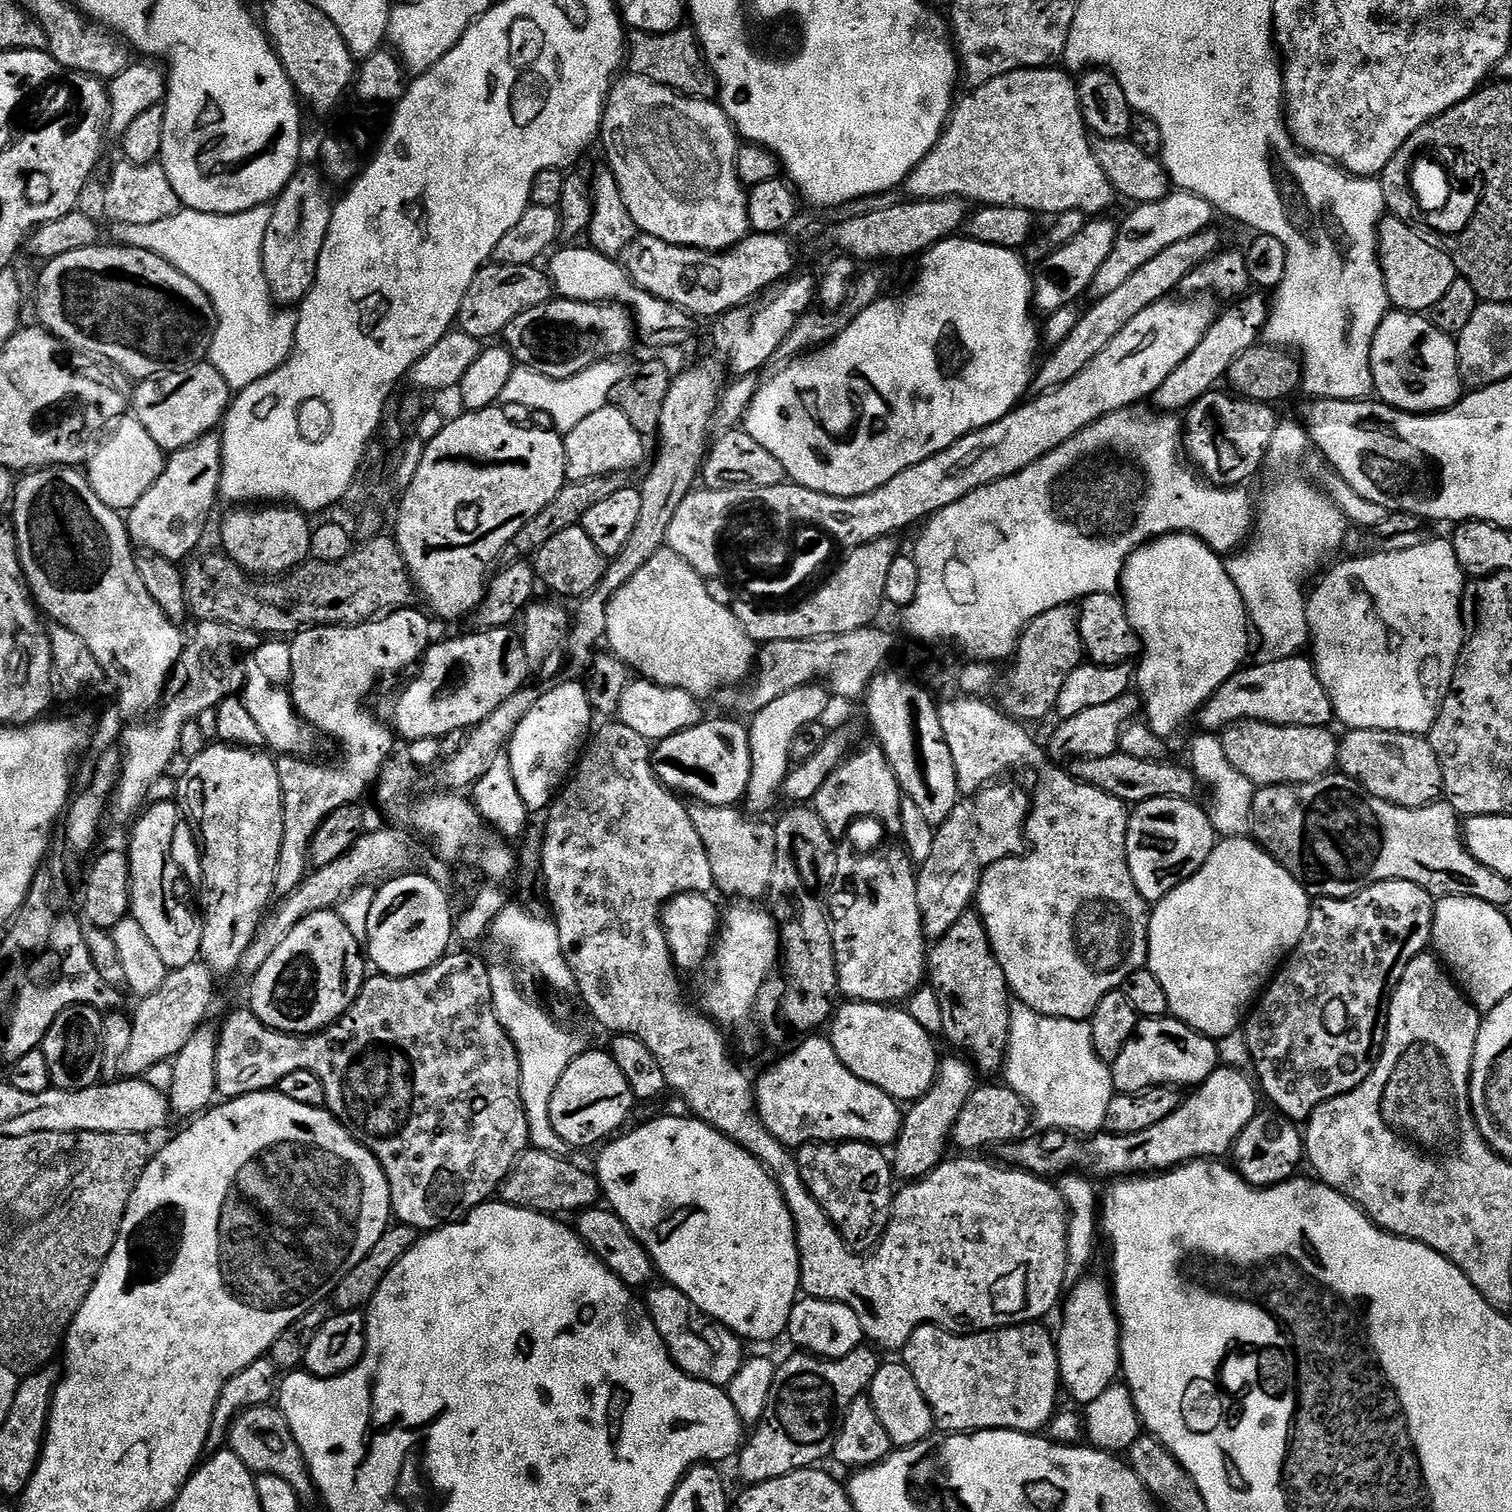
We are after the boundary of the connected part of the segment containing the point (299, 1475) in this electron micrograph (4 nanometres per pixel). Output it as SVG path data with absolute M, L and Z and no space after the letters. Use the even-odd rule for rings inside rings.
M263 1404L240 1413L232 1424L232 1429L228 1431L227 1447L234 1454L238 1454L238 1458L242 1458L242 1462L254 1474L274 1474L274 1478L290 1482L301 1501L308 1502L314 1496L312 1478L308 1475L304 1456L300 1453L298 1442L279 1407Z

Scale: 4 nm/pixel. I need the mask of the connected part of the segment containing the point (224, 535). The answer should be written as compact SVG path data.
M240 506L225 518L220 524L220 540L224 543L223 551L228 555L228 557L235 562L239 568L244 569L245 572L257 577L257 578L279 578L289 572L294 568L300 567L301 564L305 563L310 556L310 538L312 537L313 525L308 524L309 517L305 513L301 512L298 508L293 508L291 506Z

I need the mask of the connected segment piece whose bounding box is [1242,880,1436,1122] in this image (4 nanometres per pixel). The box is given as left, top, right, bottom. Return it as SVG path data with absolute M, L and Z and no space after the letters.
M1383 880L1377 884L1371 884L1369 888L1362 889L1358 894L1346 897L1345 900L1325 896L1312 904L1312 913L1308 919L1306 934L1302 934L1302 942L1298 942L1298 946L1293 950L1291 956L1284 961L1282 967L1272 977L1268 987L1264 989L1251 1009L1242 1028L1252 1059L1251 1071L1258 1081L1259 1091L1263 1093L1266 1100L1266 1095L1268 1095L1268 1100L1272 1103L1269 1105L1275 1111L1281 1112L1291 1120L1306 1122L1312 1117L1318 1106L1354 1090L1358 1086L1362 1086L1362 1082L1366 1082L1366 1078L1378 1062L1380 1051L1384 1048L1384 1039L1388 1033L1388 1011L1394 990L1400 985L1402 974L1406 974L1406 966L1410 966L1410 962L1414 962L1414 958L1421 955L1432 943L1435 909L1434 897L1429 892L1422 890L1422 886L1414 886L1414 882L1405 880Z

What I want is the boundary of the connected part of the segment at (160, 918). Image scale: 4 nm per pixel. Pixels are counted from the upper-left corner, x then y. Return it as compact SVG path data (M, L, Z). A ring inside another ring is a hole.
M149 803L135 817L131 825L132 841L126 847L132 875L131 919L142 926L146 938L150 938L154 950L158 950L158 955L162 962L166 962L169 970L197 963L200 960L202 942L202 920L194 907L193 889L191 892L187 882L180 877L180 868L176 865L175 854L172 853L180 824L182 825L182 813L175 803Z

